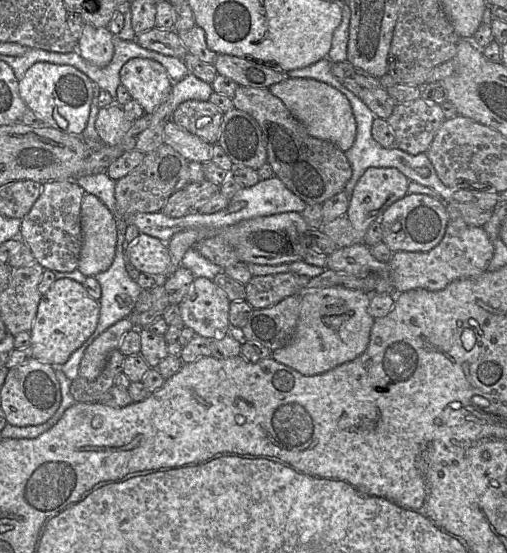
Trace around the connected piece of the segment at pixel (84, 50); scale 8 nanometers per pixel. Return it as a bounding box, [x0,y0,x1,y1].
[76,24,114,67]

